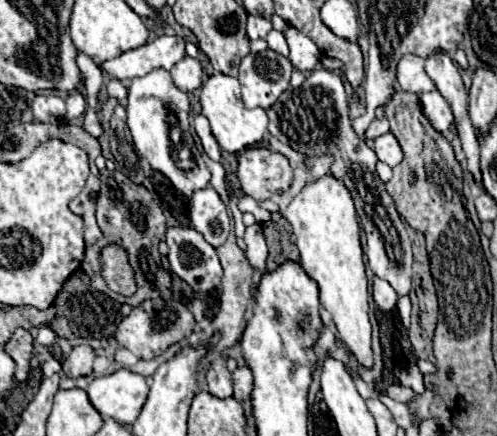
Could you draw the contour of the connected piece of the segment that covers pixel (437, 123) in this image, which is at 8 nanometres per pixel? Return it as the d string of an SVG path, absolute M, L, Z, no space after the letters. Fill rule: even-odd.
M437 90L421 94L421 106L425 108L425 116L429 116L433 128L437 128L439 132L449 130L449 126L453 124L453 112L447 100Z

